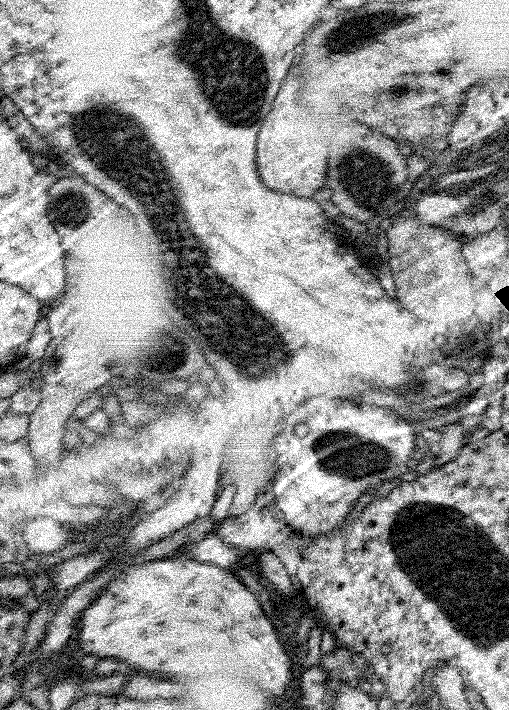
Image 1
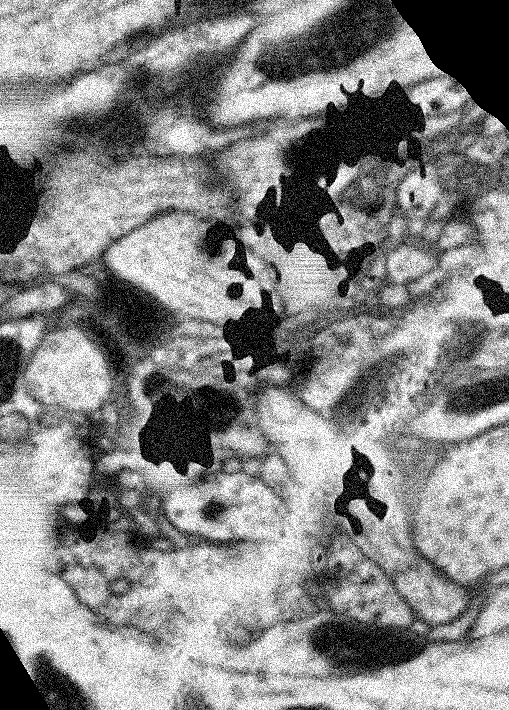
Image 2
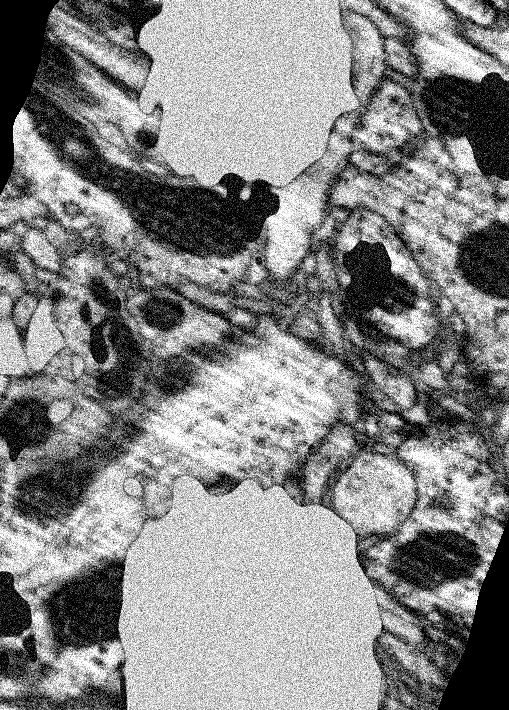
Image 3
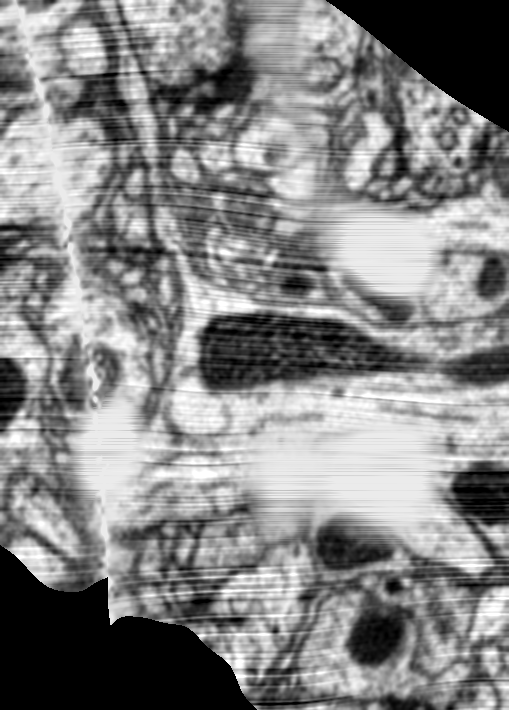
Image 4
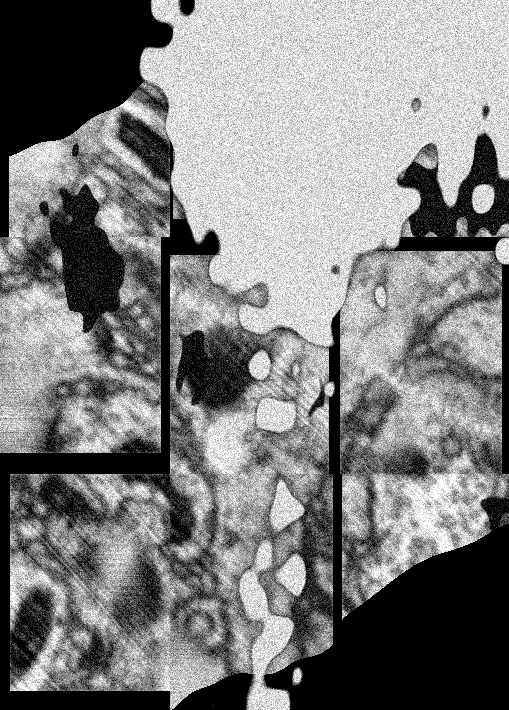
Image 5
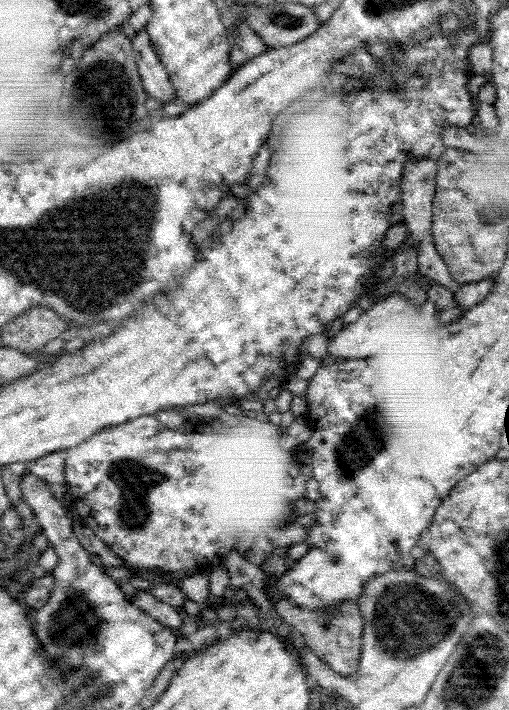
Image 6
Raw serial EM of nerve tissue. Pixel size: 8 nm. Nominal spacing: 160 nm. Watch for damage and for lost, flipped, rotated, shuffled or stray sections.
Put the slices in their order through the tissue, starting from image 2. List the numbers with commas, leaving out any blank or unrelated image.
2, 3, 1, 4, 5, 6

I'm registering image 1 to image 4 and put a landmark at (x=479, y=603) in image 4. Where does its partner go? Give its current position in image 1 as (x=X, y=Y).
(x=342, y=18)

